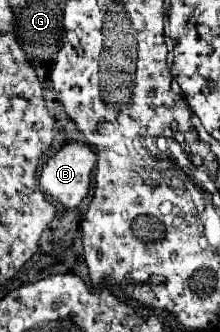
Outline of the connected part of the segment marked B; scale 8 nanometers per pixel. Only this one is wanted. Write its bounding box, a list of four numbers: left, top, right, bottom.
[39,141,97,209]

